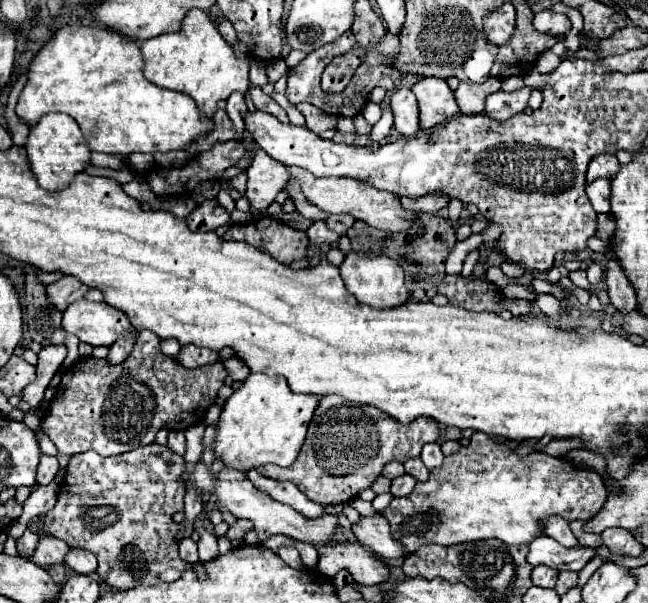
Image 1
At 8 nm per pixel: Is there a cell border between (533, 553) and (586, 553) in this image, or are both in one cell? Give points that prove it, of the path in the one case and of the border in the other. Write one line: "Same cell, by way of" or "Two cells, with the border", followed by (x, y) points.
Same cell, by way of (544, 550), (562, 550)

